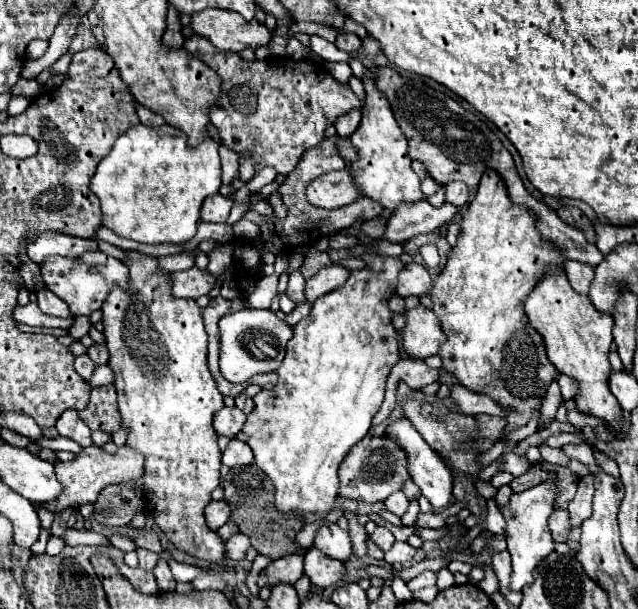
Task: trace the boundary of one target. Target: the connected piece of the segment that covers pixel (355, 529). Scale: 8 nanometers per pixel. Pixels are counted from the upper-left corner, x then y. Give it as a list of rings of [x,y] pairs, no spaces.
[[[344,513],[344,517],[350,523],[350,537],[352,537],[352,543],[354,543],[354,555],[358,555],[358,557],[366,555],[366,551],[368,551],[366,549],[366,537],[368,537],[366,529],[362,529],[358,525],[358,519],[356,519],[354,513]]]

